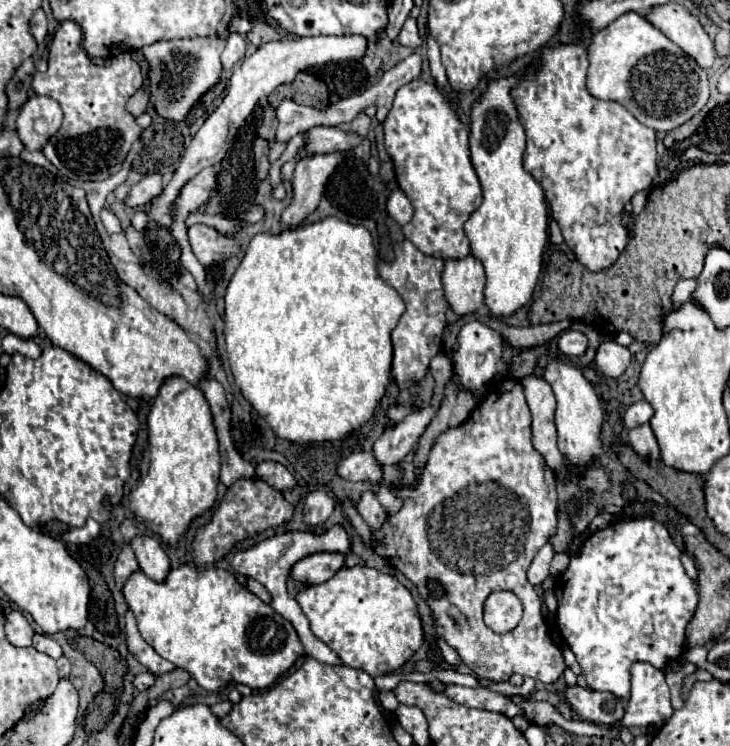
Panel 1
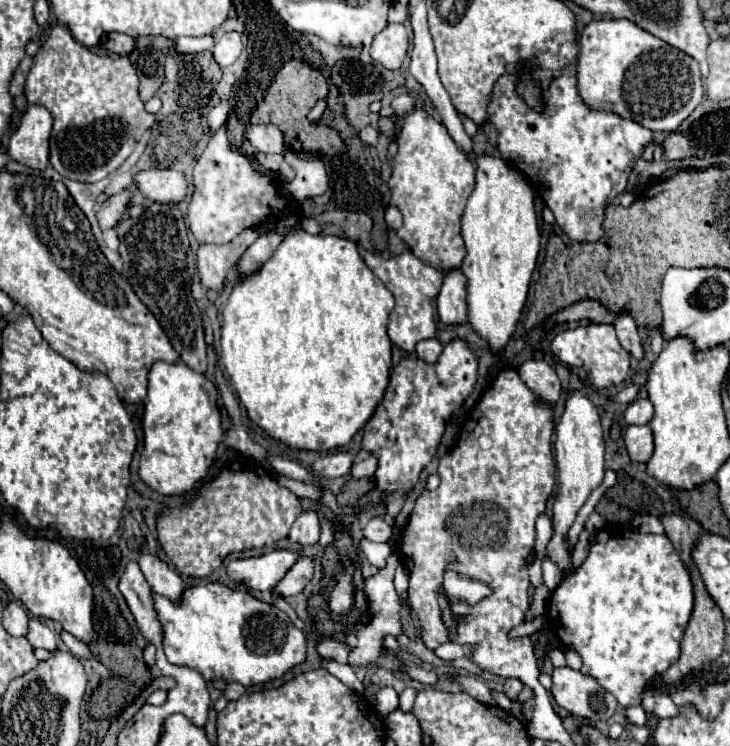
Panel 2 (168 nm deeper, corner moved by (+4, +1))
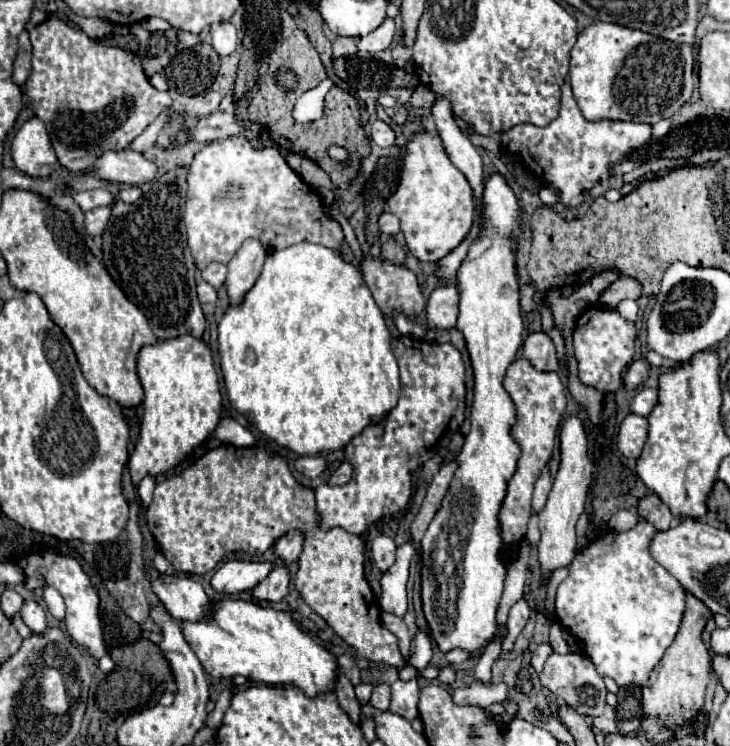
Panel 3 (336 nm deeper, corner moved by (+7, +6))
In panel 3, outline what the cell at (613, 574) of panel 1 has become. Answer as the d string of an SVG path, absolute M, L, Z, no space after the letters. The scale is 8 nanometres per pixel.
M640 520L626 532L606 532L604 536L594 538L576 554L568 578L560 582L556 592L556 616L560 624L574 634L580 650L592 660L598 674L612 678L618 686L642 686L646 682L666 648L672 644L684 614L686 592L678 580L650 556L648 544L654 534L656 528L650 522Z

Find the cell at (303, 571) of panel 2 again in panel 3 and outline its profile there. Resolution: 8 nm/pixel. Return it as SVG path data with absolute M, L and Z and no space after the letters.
M284 564L270 570L270 574L252 590L256 600L280 602L288 592L288 568Z

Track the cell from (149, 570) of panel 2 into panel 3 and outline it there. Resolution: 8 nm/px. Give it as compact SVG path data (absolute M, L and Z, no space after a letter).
M160 576L152 582L154 594L178 622L210 622L212 602L202 584L186 576Z

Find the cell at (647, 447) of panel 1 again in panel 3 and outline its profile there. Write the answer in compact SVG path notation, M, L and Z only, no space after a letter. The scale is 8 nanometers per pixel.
M628 414L618 430L618 450L626 458L638 458L648 438L648 420L638 414Z

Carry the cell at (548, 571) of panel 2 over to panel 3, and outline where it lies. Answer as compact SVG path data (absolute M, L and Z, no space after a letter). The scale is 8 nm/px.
M532 512L530 520L528 520L528 532L526 532L526 542L530 546L536 546L540 540L540 532L538 532L538 514Z

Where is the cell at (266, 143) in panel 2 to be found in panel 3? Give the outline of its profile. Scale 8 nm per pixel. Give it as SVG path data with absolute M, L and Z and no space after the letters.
M216 110L214 114L198 120L198 124L194 126L194 130L190 134L190 140L212 142L212 140L236 136L240 132L242 132L242 126L236 124L234 114L230 110Z

